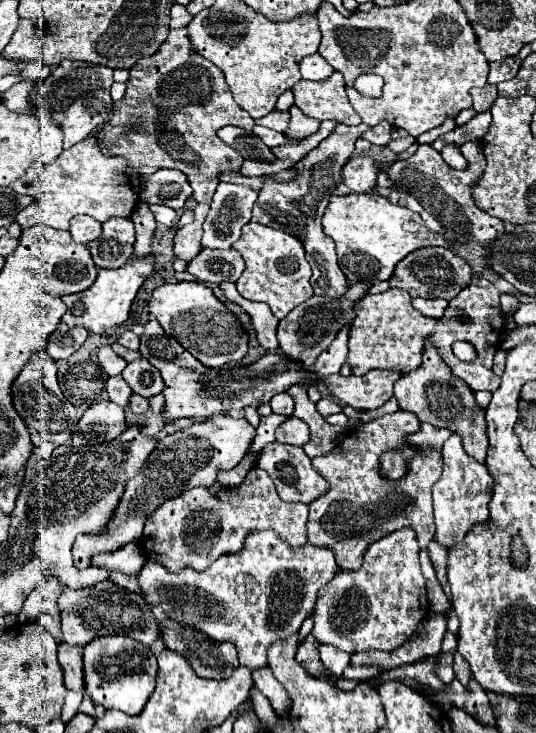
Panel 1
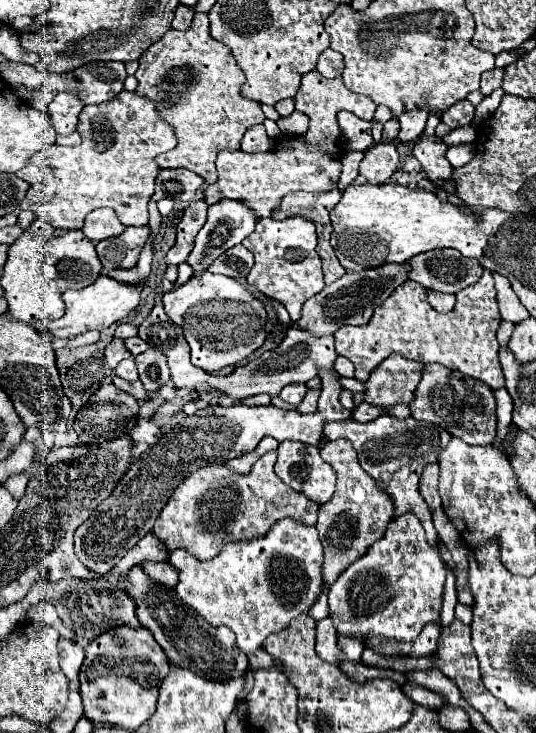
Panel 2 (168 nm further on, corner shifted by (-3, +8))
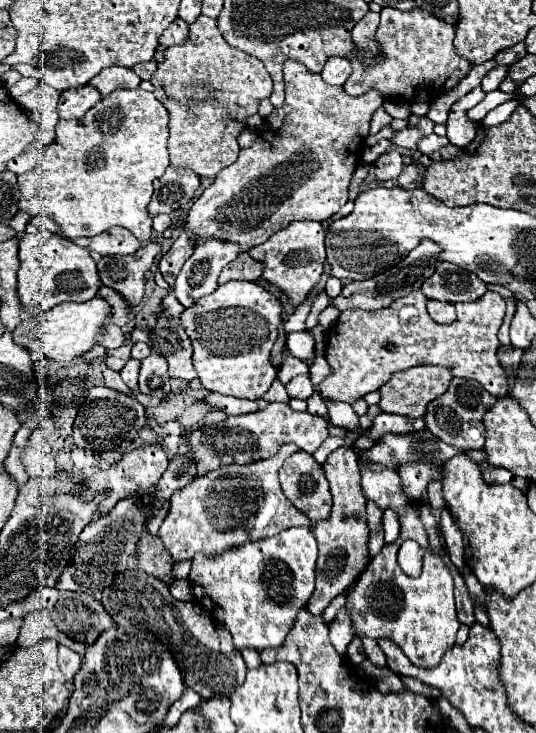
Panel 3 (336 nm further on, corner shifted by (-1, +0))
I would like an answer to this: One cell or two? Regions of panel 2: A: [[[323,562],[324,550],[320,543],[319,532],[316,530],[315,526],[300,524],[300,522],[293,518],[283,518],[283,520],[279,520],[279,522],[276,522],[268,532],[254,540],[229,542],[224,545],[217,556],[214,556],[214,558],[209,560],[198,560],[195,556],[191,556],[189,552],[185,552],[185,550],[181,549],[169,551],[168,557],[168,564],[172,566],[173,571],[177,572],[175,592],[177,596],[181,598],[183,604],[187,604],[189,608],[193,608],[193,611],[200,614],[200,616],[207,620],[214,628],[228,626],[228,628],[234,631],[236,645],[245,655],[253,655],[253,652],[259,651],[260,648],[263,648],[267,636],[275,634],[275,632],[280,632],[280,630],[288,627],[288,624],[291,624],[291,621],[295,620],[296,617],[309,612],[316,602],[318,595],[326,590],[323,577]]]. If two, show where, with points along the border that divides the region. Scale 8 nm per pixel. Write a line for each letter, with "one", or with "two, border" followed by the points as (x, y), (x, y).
A: one

